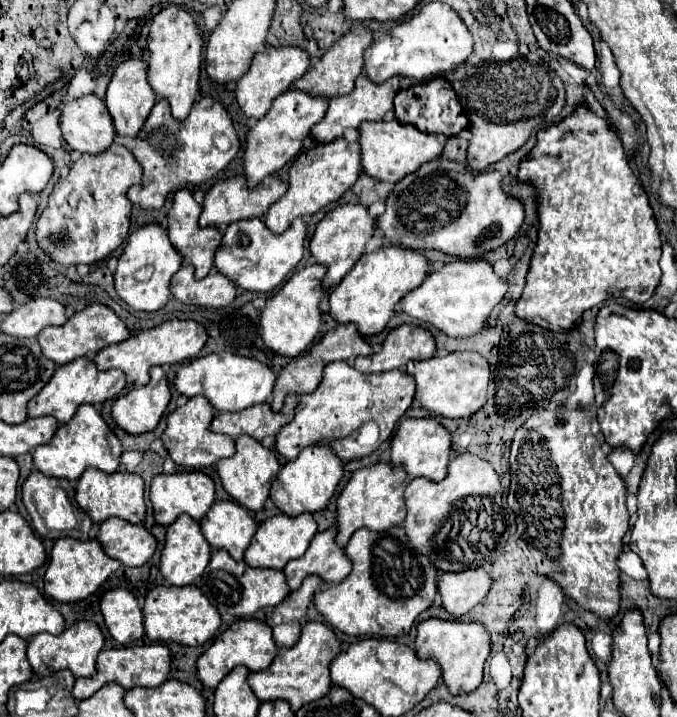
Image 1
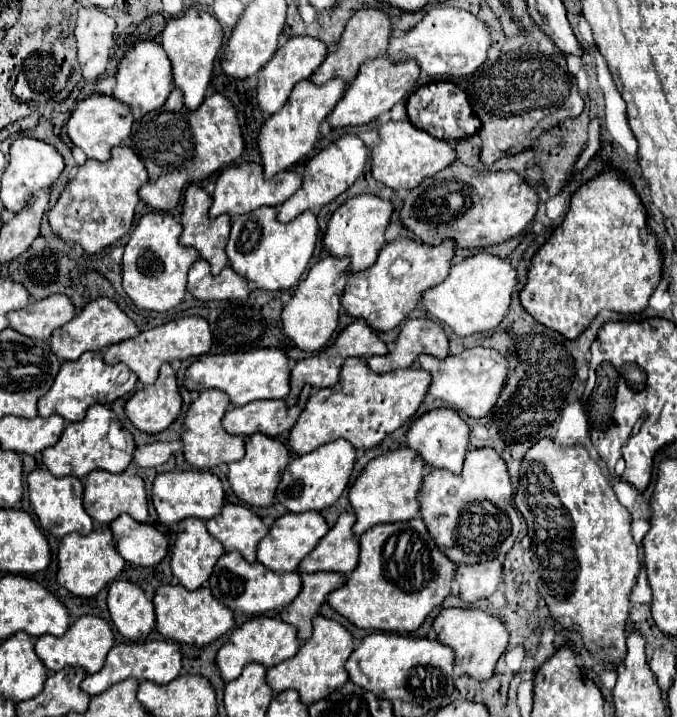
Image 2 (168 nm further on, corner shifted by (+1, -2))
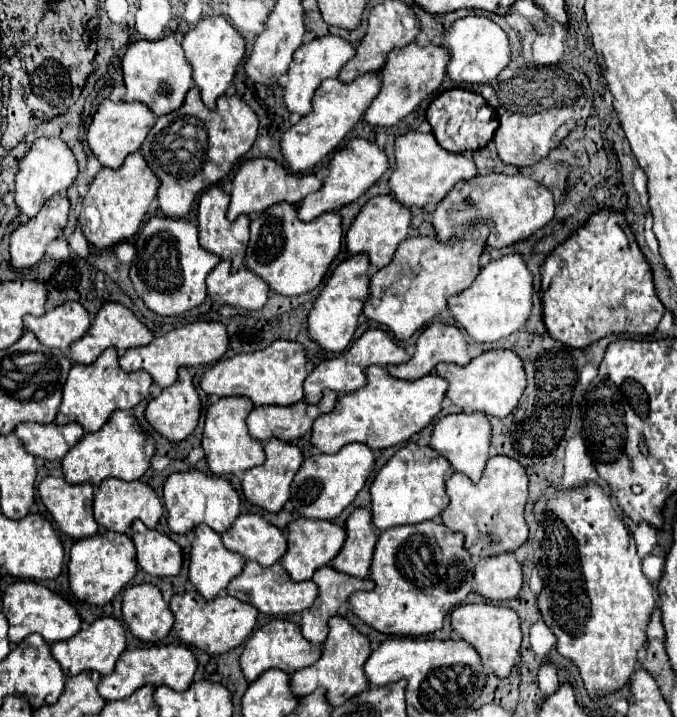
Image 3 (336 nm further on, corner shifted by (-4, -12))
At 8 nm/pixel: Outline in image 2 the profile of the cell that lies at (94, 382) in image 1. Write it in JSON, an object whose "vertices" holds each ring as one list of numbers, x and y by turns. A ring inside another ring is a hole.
{"vertices":[[86,352,78,360,62,362,62,368,52,384,52,388,40,398,38,414,42,418,50,418,52,414,60,414,68,422,80,422,86,416,86,410,94,404,112,404,116,398,134,390,138,378,136,374,124,366,108,366,102,360,102,352]]}

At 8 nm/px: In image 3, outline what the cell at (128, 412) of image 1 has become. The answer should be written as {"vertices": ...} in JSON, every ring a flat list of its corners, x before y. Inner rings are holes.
{"vertices":[[181,368,175,384,149,400,145,408,145,420,157,434,171,442,187,438,195,430,199,416,201,400,187,368]]}

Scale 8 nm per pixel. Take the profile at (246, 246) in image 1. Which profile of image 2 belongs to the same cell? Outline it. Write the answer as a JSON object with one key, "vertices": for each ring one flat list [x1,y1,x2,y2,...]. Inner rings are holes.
{"vertices":[[262,206,252,214,244,214,232,220,232,234,226,246,226,254,230,266,248,278,260,290,288,290,298,284,302,274,308,268,308,262,314,254,314,246,318,240,318,222,314,212,302,212,288,224,278,222,276,208]]}

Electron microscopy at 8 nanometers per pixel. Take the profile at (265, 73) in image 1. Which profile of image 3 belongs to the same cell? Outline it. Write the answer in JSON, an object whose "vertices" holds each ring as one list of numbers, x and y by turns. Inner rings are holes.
{"vertices":[[339,36,315,38,309,44,299,46,293,54,293,62,287,72,287,84,283,88,283,104,287,106,287,110,291,114,305,116,311,108,311,98,313,98,313,92,317,90,317,84,321,84,327,78,335,78,339,70,345,66,345,62,353,58,353,54,355,54,355,46]]}

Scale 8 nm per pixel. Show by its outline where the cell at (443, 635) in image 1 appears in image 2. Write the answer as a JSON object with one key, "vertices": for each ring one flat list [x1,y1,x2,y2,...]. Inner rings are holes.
{"vertices":[[444,608,432,628,438,634,438,640,456,652,456,666,468,672,474,680,488,680,496,674,496,662,508,646,508,630,498,616,480,608]]}

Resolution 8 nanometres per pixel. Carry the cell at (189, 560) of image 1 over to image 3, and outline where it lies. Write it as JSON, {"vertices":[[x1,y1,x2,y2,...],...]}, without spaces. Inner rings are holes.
{"vertices":[[199,524,193,530,193,542,191,542,191,554,189,554,189,582,197,588,197,592,205,600,213,600,217,594,221,594,231,582,231,578,235,578,241,572,243,564,245,560,235,552,229,552,223,546,221,536,213,532,207,524]]}

